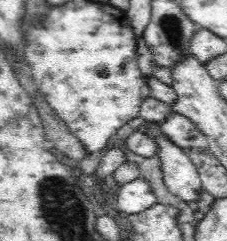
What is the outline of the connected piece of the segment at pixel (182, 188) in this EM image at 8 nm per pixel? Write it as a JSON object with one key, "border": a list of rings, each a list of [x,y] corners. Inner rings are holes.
{"border":[[[165,135],[157,138],[157,157],[161,159],[164,188],[183,202],[197,202],[202,191],[197,167],[188,154]]]}

